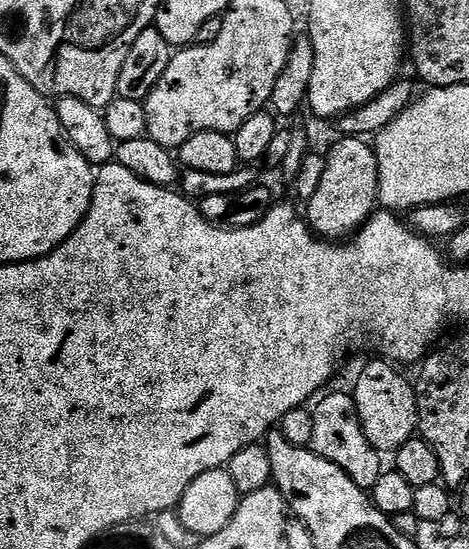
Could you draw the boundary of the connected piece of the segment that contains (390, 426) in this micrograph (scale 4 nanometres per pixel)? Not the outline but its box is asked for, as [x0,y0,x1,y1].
[351,359,418,455]

